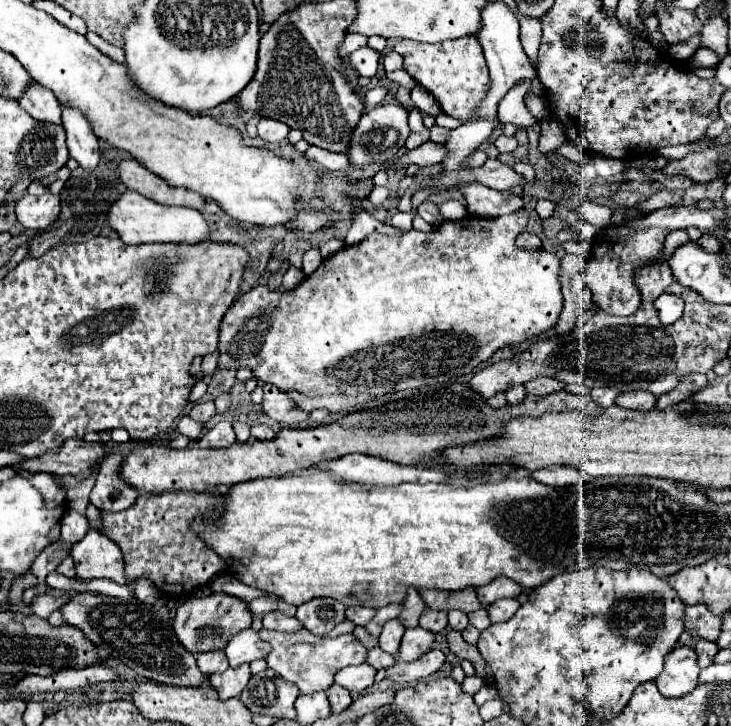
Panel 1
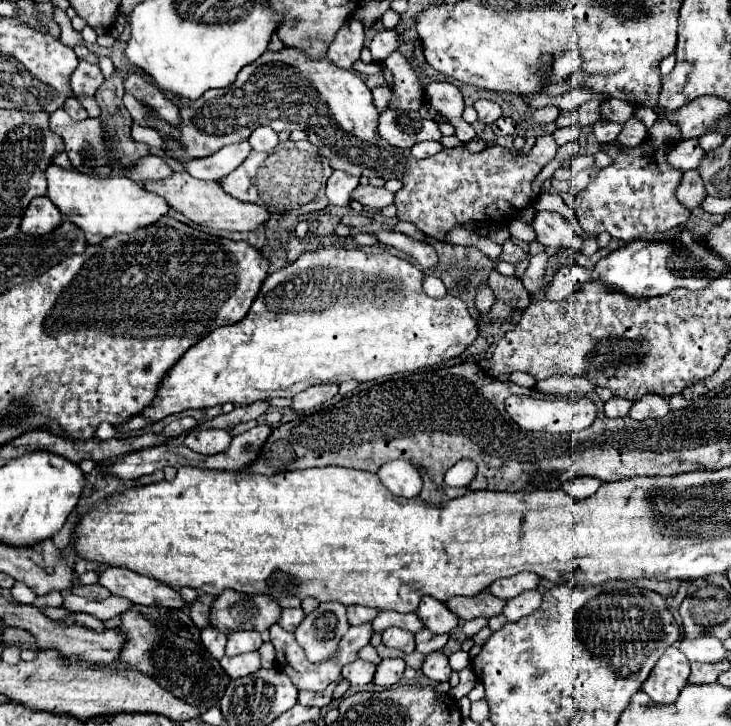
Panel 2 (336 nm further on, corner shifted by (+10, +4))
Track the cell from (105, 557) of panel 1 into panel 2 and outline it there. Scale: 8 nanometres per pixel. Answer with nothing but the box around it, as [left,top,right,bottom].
[99,567,183,609]

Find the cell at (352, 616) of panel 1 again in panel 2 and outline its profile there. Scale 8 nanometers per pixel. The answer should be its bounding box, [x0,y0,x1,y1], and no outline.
[347,605,377,625]

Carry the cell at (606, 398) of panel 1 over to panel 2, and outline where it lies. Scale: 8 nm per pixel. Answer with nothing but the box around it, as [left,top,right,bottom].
[603,397,631,417]

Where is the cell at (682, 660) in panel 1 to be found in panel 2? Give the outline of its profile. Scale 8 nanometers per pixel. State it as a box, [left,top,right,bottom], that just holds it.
[643,645,689,705]

